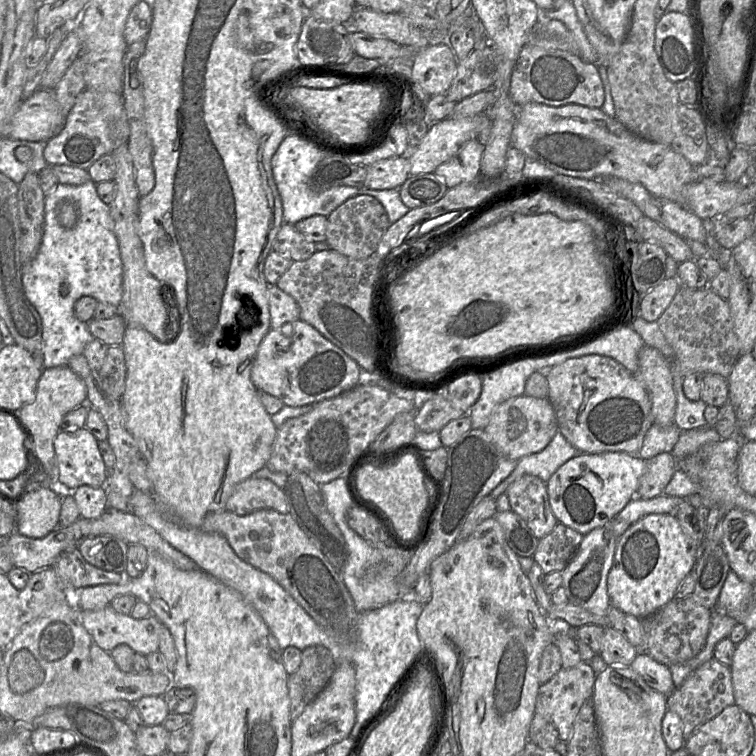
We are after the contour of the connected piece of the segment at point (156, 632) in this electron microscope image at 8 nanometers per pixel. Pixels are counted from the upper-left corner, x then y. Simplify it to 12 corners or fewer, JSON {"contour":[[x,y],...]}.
{"contour":[[108,605],[80,610],[95,643],[110,653],[121,644],[144,656],[159,651],[163,625]]}

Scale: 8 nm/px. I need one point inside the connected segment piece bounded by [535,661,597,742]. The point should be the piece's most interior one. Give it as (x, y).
(559, 700)

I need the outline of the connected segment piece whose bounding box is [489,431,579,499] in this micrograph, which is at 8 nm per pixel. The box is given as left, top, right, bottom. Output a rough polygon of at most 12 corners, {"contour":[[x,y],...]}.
{"contour":[[558,431],[542,451],[518,460],[489,495],[506,492],[526,474],[547,483],[578,453]]}

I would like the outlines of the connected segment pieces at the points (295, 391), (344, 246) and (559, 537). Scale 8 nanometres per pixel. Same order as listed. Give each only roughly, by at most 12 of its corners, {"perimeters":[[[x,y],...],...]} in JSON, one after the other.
{"perimeters":[[[301,319],[270,329],[251,381],[284,405],[330,399],[361,368]],[[374,197],[348,199],[327,217],[329,249],[372,255],[391,223]],[[558,522],[539,540],[533,561],[563,571],[583,536]]]}

